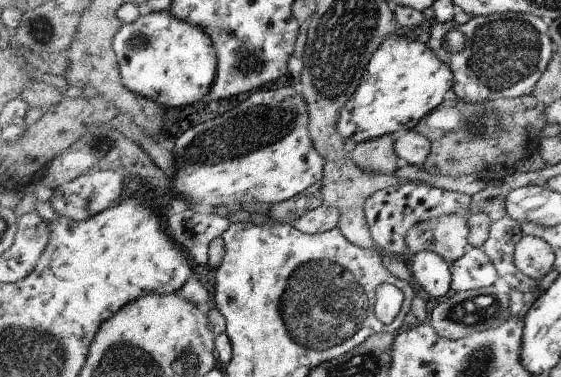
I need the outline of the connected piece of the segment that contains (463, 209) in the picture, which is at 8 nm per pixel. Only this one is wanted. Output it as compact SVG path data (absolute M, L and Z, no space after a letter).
M407 181L373 193L364 202L364 215L372 239L382 249L382 253L395 255L401 260L408 261L411 257L406 235L410 230L418 223L425 222L426 219L434 219L442 215L462 215L467 218L470 215L471 201L472 198L468 194Z

